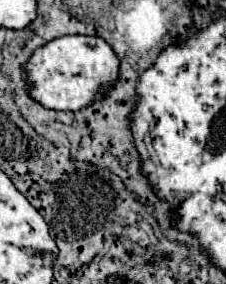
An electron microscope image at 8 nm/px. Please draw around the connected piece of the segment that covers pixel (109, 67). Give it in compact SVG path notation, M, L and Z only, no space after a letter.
M66 35L50 41L36 49L28 61L30 73L30 95L48 109L80 111L92 105L118 81L120 59L114 49L102 37L88 35Z

